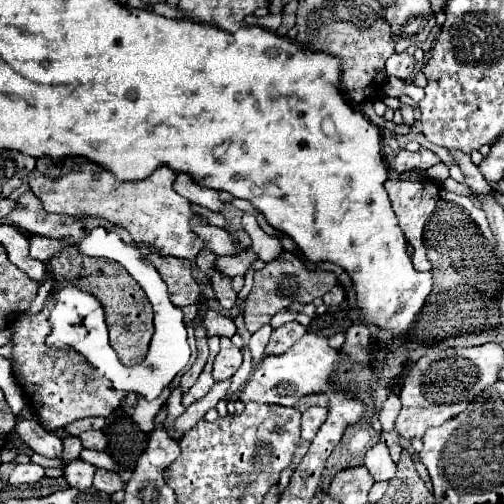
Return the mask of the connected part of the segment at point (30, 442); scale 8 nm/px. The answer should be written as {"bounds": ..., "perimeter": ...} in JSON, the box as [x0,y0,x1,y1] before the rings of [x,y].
{"bounds":[15,420,63,458],"perimeter":[[[21,420],[15,426],[19,438],[37,454],[47,458],[61,458],[63,440],[55,434],[47,432],[37,420]]]}

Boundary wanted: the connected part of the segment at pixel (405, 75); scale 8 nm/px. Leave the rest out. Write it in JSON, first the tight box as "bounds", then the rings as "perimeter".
{"bounds":[385,52,413,80],"perimeter":[[[395,52],[393,56],[387,58],[385,70],[389,76],[401,78],[401,80],[409,80],[413,74],[413,58],[409,52]]]}

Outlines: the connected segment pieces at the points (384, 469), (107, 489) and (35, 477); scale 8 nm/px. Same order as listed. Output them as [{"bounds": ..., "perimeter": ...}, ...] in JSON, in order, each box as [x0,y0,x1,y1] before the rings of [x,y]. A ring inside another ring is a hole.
[{"bounds":[365,444,395,480],"perimeter":[[[375,444],[367,454],[365,454],[365,466],[371,472],[371,476],[379,480],[391,480],[395,476],[395,462],[389,456],[389,450],[385,444]]]},{"bounds":[93,468,125,494],"perimeter":[[[97,468],[95,472],[95,480],[93,480],[93,486],[105,494],[113,494],[117,490],[123,490],[125,482],[121,478],[119,472],[115,470],[105,470],[105,468]]]},{"bounds":[9,464,45,484],"perimeter":[[[17,464],[9,476],[9,484],[35,484],[45,476],[45,468],[39,464]]]}]

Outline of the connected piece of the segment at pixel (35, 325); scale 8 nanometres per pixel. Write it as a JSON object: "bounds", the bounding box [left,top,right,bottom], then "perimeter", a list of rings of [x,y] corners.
{"bounds":[9,300,127,432],"perimeter":[[[47,300],[41,312],[23,314],[11,324],[13,334],[9,342],[11,342],[13,356],[9,358],[9,362],[23,386],[27,406],[45,424],[47,430],[55,432],[79,418],[87,418],[87,416],[107,418],[121,404],[127,392],[105,388],[95,376],[95,368],[89,366],[85,360],[75,358],[61,348],[51,348],[45,344],[51,332],[51,322],[49,322],[51,306],[53,306],[53,300]]]}

